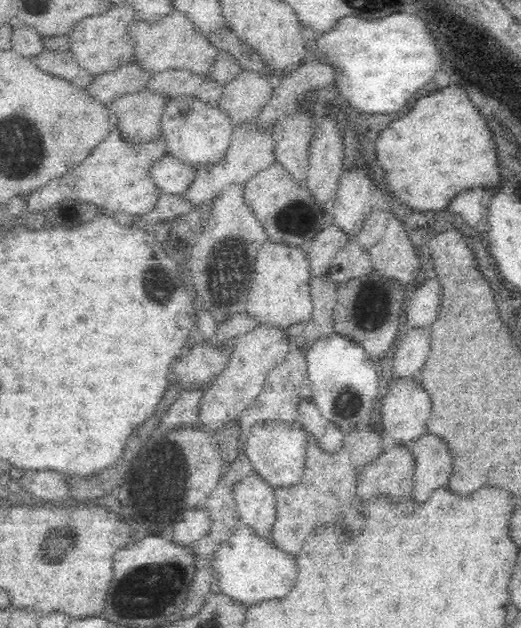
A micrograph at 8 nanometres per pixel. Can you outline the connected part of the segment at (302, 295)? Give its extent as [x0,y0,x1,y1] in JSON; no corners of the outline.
[247,242,312,332]

